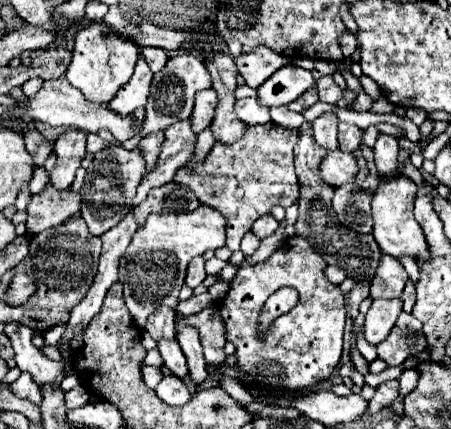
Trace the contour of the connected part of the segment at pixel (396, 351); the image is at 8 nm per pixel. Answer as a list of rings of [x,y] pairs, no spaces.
[[[402,312],[388,334],[388,338],[376,346],[378,358],[388,366],[400,366],[406,358],[418,356],[426,350],[426,338],[420,320]]]

